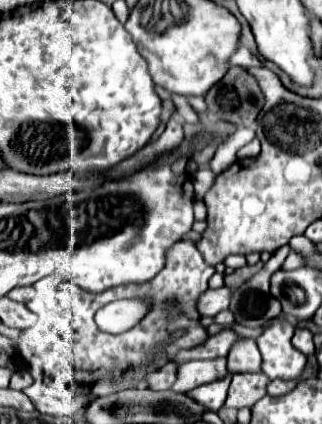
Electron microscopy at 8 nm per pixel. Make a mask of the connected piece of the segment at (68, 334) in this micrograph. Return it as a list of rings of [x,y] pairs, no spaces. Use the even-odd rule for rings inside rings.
[[[180,240],[176,246],[170,248],[166,268],[150,282],[126,284],[104,290],[102,294],[92,294],[70,281],[57,283],[57,276],[44,277],[33,285],[35,298],[26,305],[36,314],[36,322],[34,326],[22,330],[16,338],[17,366],[20,364],[34,378],[42,374],[43,382],[48,386],[55,384],[57,389],[71,384],[72,381],[92,386],[100,380],[122,382],[126,378],[126,372],[150,360],[150,350],[162,342],[168,342],[164,346],[166,360],[174,358],[178,350],[200,346],[206,338],[210,338],[210,334],[200,322],[202,316],[198,314],[198,298],[208,290],[208,280],[214,272],[216,268],[206,266],[194,240]],[[122,298],[144,300],[148,304],[146,316],[132,330],[122,334],[106,334],[98,330],[94,322],[96,310],[112,300]],[[176,330],[182,330],[184,334],[172,340],[172,332]]]

